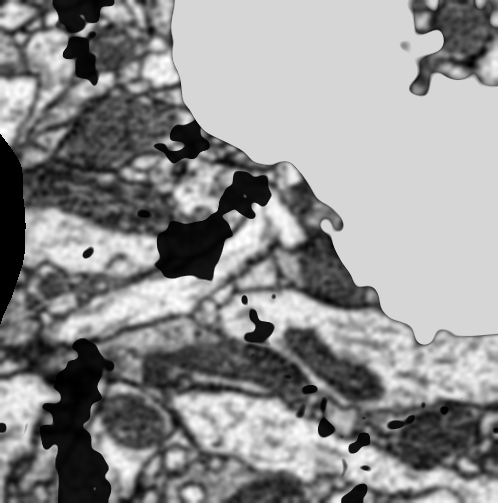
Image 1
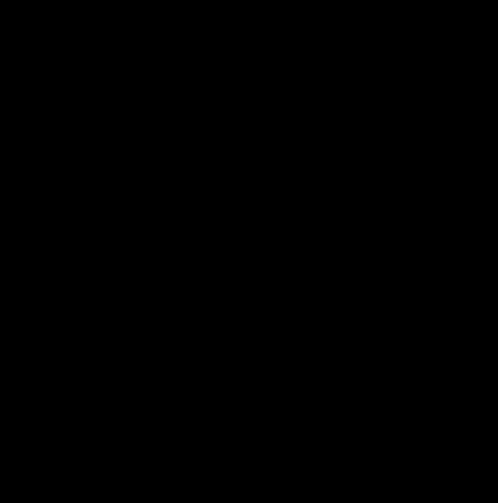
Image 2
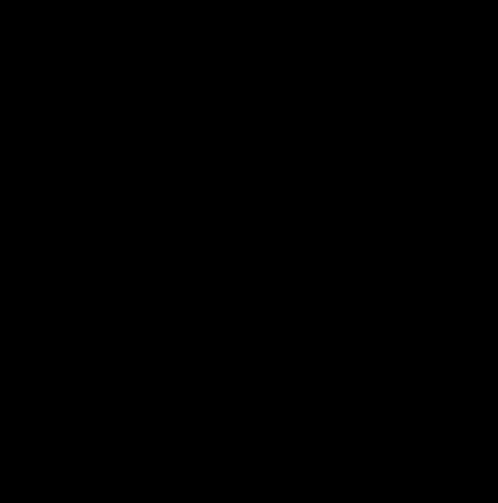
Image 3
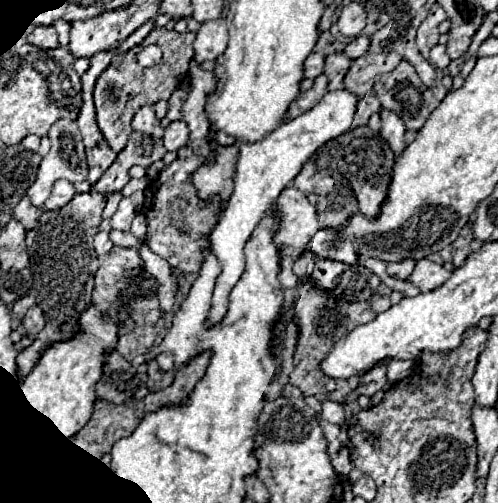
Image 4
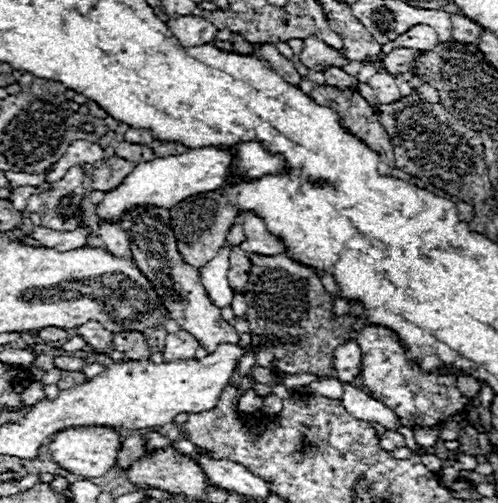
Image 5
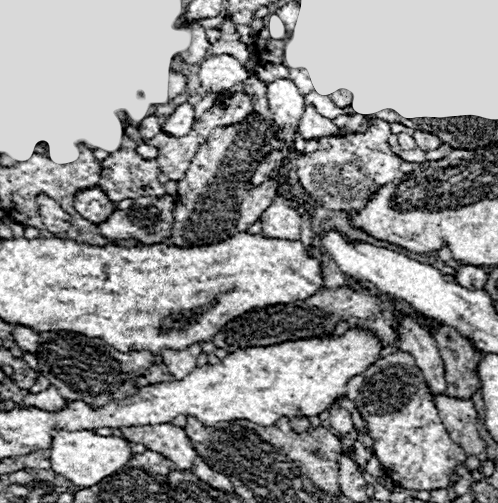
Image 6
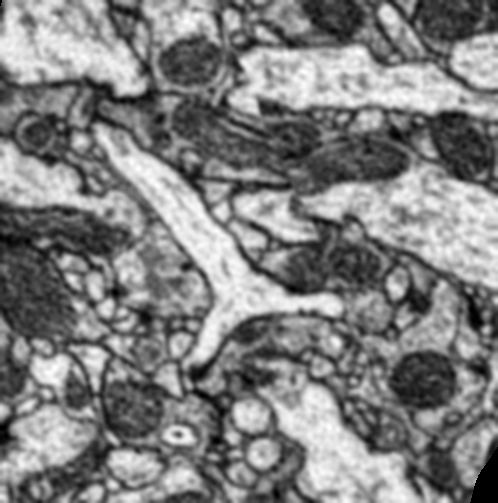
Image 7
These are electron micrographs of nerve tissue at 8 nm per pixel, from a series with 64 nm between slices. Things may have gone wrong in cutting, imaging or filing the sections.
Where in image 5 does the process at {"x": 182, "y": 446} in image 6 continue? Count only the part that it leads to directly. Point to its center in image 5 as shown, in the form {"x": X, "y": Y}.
{"x": 231, "y": 476}

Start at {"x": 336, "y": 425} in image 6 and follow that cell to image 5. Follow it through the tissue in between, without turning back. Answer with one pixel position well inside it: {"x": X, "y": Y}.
{"x": 347, "y": 358}

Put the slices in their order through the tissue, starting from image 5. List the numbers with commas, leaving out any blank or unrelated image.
5, 4, 7, 1, 6

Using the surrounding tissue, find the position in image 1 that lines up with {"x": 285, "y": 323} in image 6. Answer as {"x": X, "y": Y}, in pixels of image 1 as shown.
{"x": 240, "y": 369}

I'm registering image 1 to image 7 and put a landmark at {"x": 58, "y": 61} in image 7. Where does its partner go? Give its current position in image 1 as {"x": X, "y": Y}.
{"x": 14, "y": 367}

